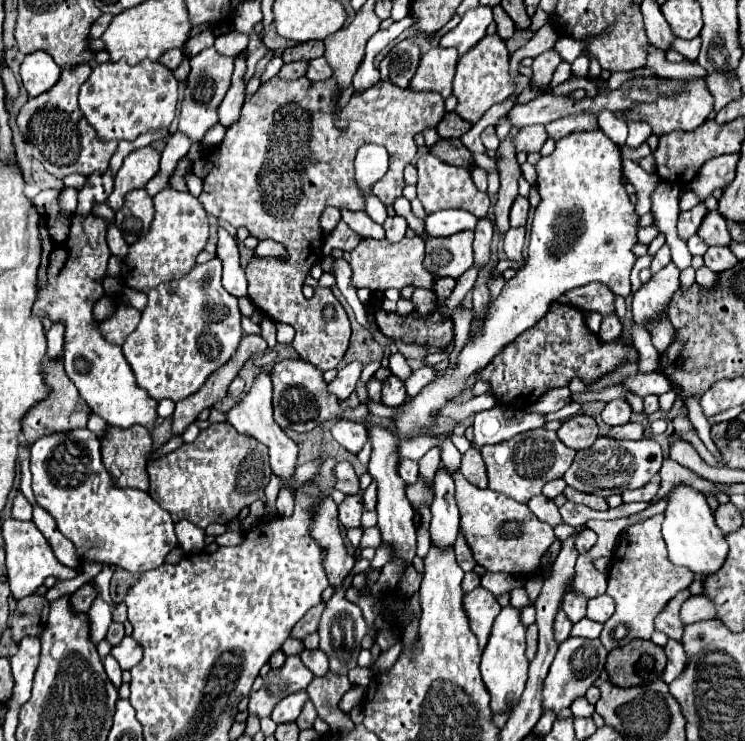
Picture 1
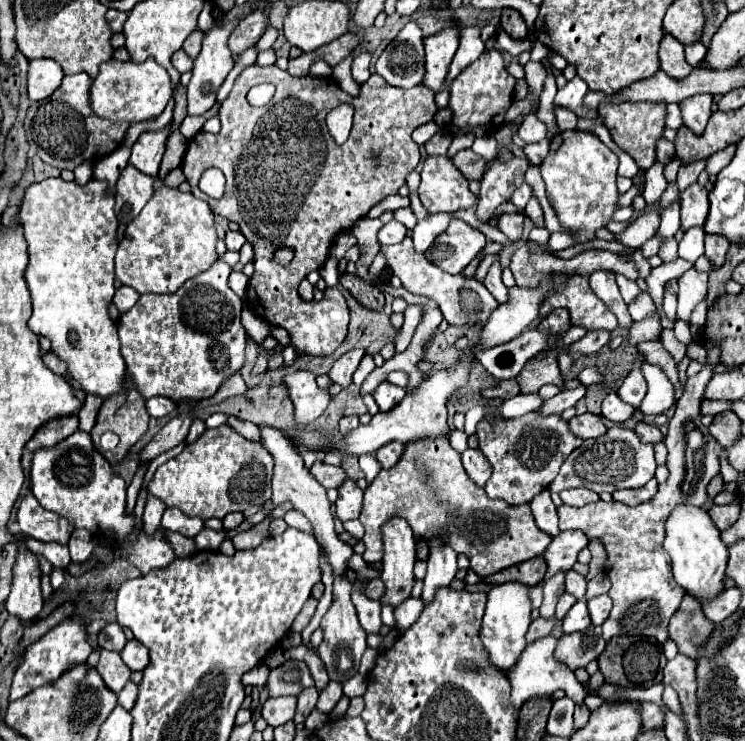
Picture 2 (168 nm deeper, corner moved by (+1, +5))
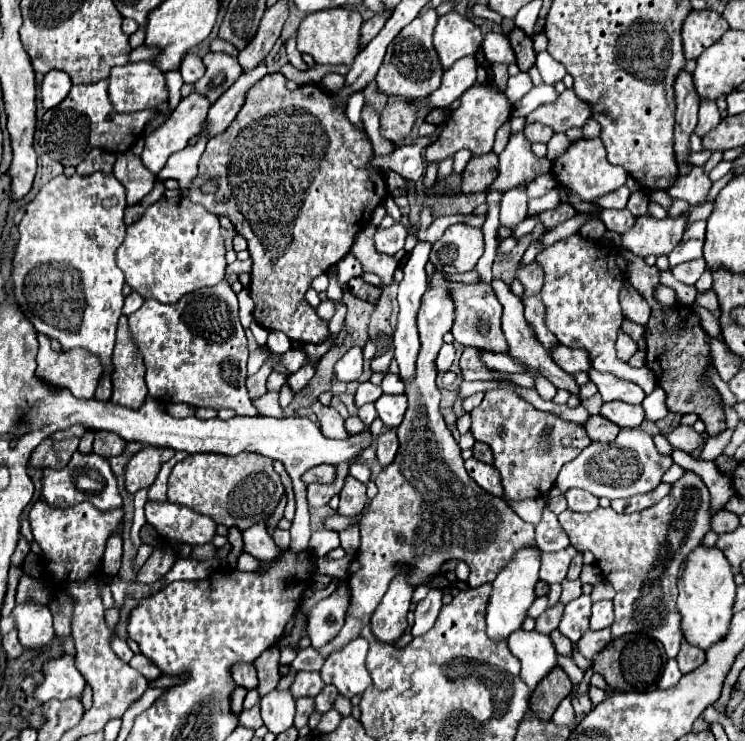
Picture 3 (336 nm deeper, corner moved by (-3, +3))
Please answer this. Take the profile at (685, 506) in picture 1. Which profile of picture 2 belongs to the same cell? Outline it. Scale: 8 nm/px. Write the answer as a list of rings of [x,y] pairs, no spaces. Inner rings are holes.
[[[678,505],[666,523],[664,549],[672,557],[674,581],[688,595],[704,603],[704,601],[718,597],[718,593],[724,591],[728,547],[722,543],[720,531],[714,527],[706,509],[694,507],[694,505]]]

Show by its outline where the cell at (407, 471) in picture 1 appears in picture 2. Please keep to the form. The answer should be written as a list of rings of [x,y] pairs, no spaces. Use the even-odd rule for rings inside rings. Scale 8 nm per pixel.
[[[390,441],[390,445],[382,445],[382,449],[376,451],[376,459],[384,469],[390,469],[398,463],[398,459],[402,457],[404,445],[400,441]]]

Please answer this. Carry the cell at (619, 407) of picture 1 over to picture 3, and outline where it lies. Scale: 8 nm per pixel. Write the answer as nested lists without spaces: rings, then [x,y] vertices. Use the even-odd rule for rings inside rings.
[[[608,401],[602,405],[600,415],[616,423],[618,427],[638,427],[644,421],[644,409],[642,405],[630,405],[622,401]]]

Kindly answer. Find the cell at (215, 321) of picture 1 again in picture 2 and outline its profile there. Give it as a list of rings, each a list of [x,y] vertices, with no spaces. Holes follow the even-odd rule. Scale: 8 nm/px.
[[[218,259],[208,271],[186,281],[176,293],[140,295],[138,303],[130,311],[122,313],[118,321],[122,357],[126,361],[128,373],[146,399],[154,395],[168,397],[174,403],[180,403],[180,399],[210,399],[228,377],[242,369],[246,331],[240,323],[240,311],[244,301],[228,287],[230,273],[232,267]]]

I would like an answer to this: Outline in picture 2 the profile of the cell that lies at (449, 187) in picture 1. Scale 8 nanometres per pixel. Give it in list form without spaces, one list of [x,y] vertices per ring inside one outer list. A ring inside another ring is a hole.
[[[426,157],[420,175],[420,201],[430,213],[452,213],[478,203],[468,189],[468,179],[448,157]]]

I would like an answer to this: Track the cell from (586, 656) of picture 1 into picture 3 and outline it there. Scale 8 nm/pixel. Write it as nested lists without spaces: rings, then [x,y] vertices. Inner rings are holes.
[[[600,629],[600,631],[586,631],[582,635],[582,639],[576,643],[580,655],[584,655],[586,659],[594,659],[608,643],[612,641],[610,629]]]

